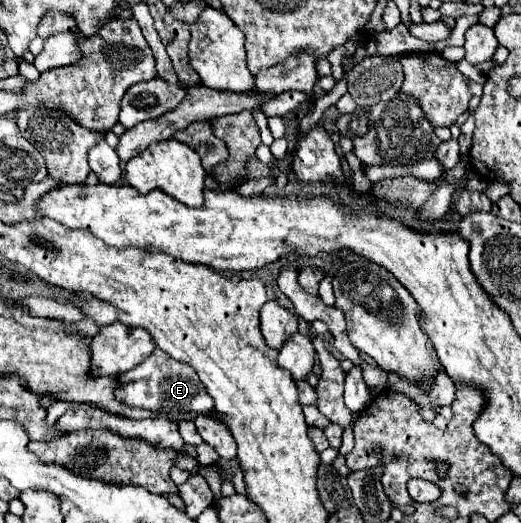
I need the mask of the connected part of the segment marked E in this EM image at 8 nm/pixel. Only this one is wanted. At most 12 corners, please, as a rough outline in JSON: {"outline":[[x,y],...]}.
{"outline":[[156,349],[116,399],[176,419],[212,411],[190,365]]}

